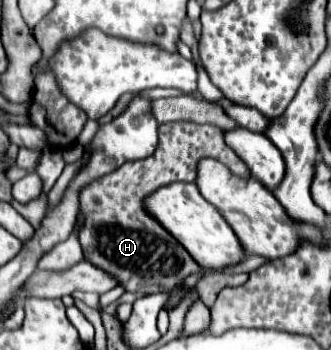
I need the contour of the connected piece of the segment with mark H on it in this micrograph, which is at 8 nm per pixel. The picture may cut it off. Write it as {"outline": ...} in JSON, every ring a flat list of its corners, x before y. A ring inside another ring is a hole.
{"outline":[[191,121,163,123,163,125,159,125,159,143,157,143,157,149,151,157,137,159,137,161,127,161,119,169,87,183,79,193,79,215,83,217,83,225,79,227,79,243,83,247,85,261,89,261,91,265,109,273,117,281,117,285,121,285,129,293,137,293,137,295,167,293,169,299,163,307,165,311,173,309,191,291,197,293,197,297,207,307,211,307,221,289,233,287,233,285,243,285,249,277,247,273,231,273,231,271,221,273,221,271,213,271,213,269,203,269,201,265,197,265,193,261,193,257,183,249,183,245,179,245,179,241,175,241,175,237,171,237,171,233,167,233,167,229,163,229,163,225,155,217,151,217,145,209,145,197,155,193,159,187,171,185,175,181,183,181,183,183,195,181,197,165,199,165,201,159,211,157,211,159,221,161,219,129,221,127,215,127,215,125,209,125,209,123,199,125,199,123,191,123],[193,273,203,273,203,277,195,283,195,287,185,287,185,279]]}

